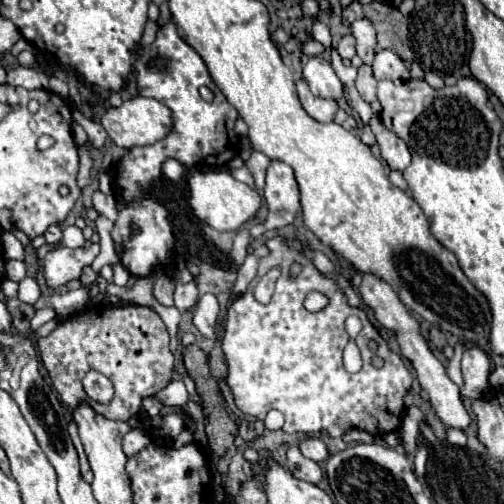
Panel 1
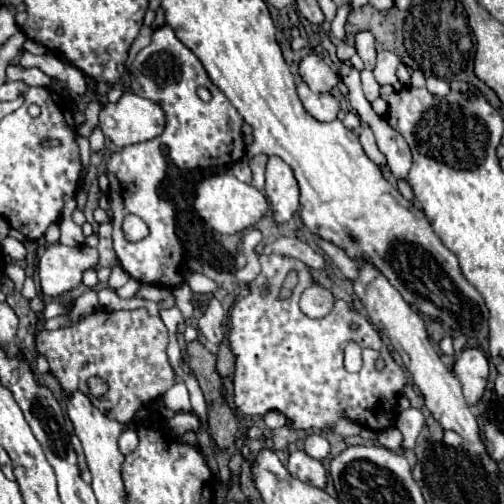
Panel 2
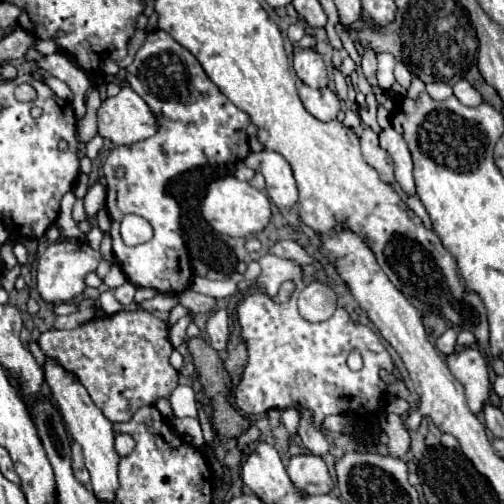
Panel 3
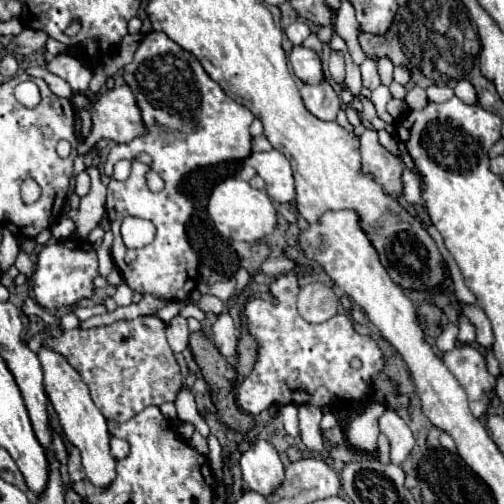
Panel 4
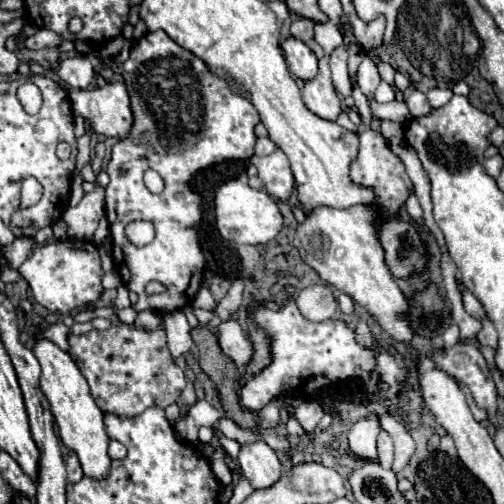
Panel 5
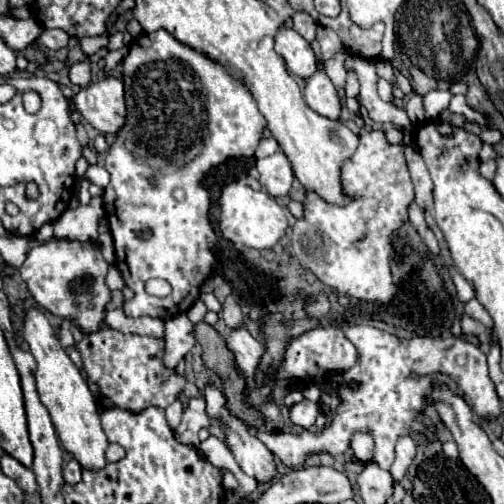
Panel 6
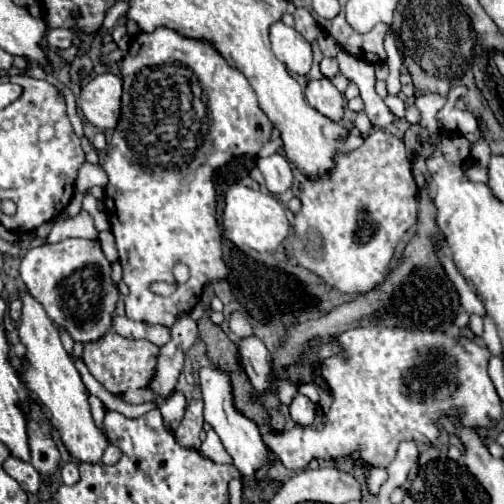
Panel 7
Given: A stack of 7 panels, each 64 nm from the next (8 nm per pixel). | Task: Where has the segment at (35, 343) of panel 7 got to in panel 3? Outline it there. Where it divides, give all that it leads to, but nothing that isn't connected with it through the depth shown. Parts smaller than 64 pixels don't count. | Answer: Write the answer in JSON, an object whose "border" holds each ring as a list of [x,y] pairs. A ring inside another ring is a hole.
{"border":[[[48,356],[44,362],[44,378],[52,390],[52,400],[54,400],[56,408],[60,410],[70,436],[74,438],[74,442],[78,442],[82,446],[84,464],[86,464],[86,470],[90,472],[94,494],[98,496],[98,500],[112,502],[114,494],[118,490],[118,462],[120,462],[120,456],[114,450],[112,422],[100,412],[100,408],[96,408],[96,404],[88,396],[88,390],[76,380],[76,376],[72,376],[72,372],[64,370],[56,360],[52,360]]]}

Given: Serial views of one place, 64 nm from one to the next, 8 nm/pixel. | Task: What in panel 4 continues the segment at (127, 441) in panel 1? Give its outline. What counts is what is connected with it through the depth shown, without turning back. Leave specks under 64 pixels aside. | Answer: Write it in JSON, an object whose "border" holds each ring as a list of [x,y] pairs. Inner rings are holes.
{"border":[[[112,438],[112,440],[110,440],[110,454],[112,454],[116,460],[128,456],[128,452],[130,452],[130,446],[128,446],[126,440],[120,440],[120,438]]]}

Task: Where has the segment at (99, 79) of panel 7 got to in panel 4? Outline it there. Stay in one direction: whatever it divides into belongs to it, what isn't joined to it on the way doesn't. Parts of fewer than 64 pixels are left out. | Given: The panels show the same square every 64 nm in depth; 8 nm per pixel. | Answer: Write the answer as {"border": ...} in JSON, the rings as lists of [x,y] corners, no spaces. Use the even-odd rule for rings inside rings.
{"border":[[[124,84],[124,86],[116,86],[116,88],[110,88],[106,90],[104,94],[96,96],[96,98],[90,98],[88,94],[74,94],[72,96],[72,104],[76,108],[86,108],[92,116],[92,134],[90,138],[77,146],[77,156],[74,159],[73,175],[70,180],[70,188],[68,196],[74,192],[75,180],[79,173],[85,170],[84,159],[86,154],[93,146],[100,140],[100,138],[106,138],[106,140],[114,140],[114,142],[130,142],[134,140],[136,136],[142,136],[146,134],[146,126],[140,118],[140,108],[136,106],[136,100],[134,100],[134,94],[132,90]]]}

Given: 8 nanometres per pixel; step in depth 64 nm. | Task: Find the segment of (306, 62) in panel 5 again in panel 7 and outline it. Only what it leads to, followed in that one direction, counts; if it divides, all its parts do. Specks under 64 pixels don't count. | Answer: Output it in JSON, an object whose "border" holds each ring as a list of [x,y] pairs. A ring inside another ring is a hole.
{"border":[[[278,20],[270,26],[270,42],[276,58],[284,62],[290,72],[308,74],[312,66],[312,48],[300,32]]]}

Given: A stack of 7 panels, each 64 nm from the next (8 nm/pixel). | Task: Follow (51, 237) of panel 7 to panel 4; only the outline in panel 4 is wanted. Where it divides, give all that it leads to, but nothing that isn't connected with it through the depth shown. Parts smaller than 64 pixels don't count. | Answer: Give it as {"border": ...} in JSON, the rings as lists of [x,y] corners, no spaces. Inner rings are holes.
{"border":[[[97,167],[86,170],[91,179],[90,192],[80,200],[78,208],[70,208],[68,218],[76,224],[74,234],[80,238],[88,238],[88,234],[100,224],[104,216],[106,204],[106,186],[100,182],[100,172]]]}

